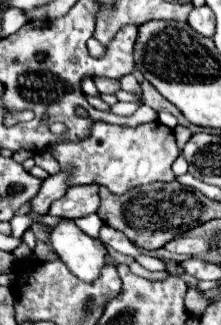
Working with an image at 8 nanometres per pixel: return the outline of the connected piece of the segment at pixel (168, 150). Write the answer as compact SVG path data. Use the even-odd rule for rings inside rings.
M158 120L136 128L98 122L92 126L92 134L88 138L54 144L47 151L58 161L60 170L69 171L68 186L98 184L106 186L114 194L122 194L150 182L172 182L176 176L170 166L180 156L174 132Z

